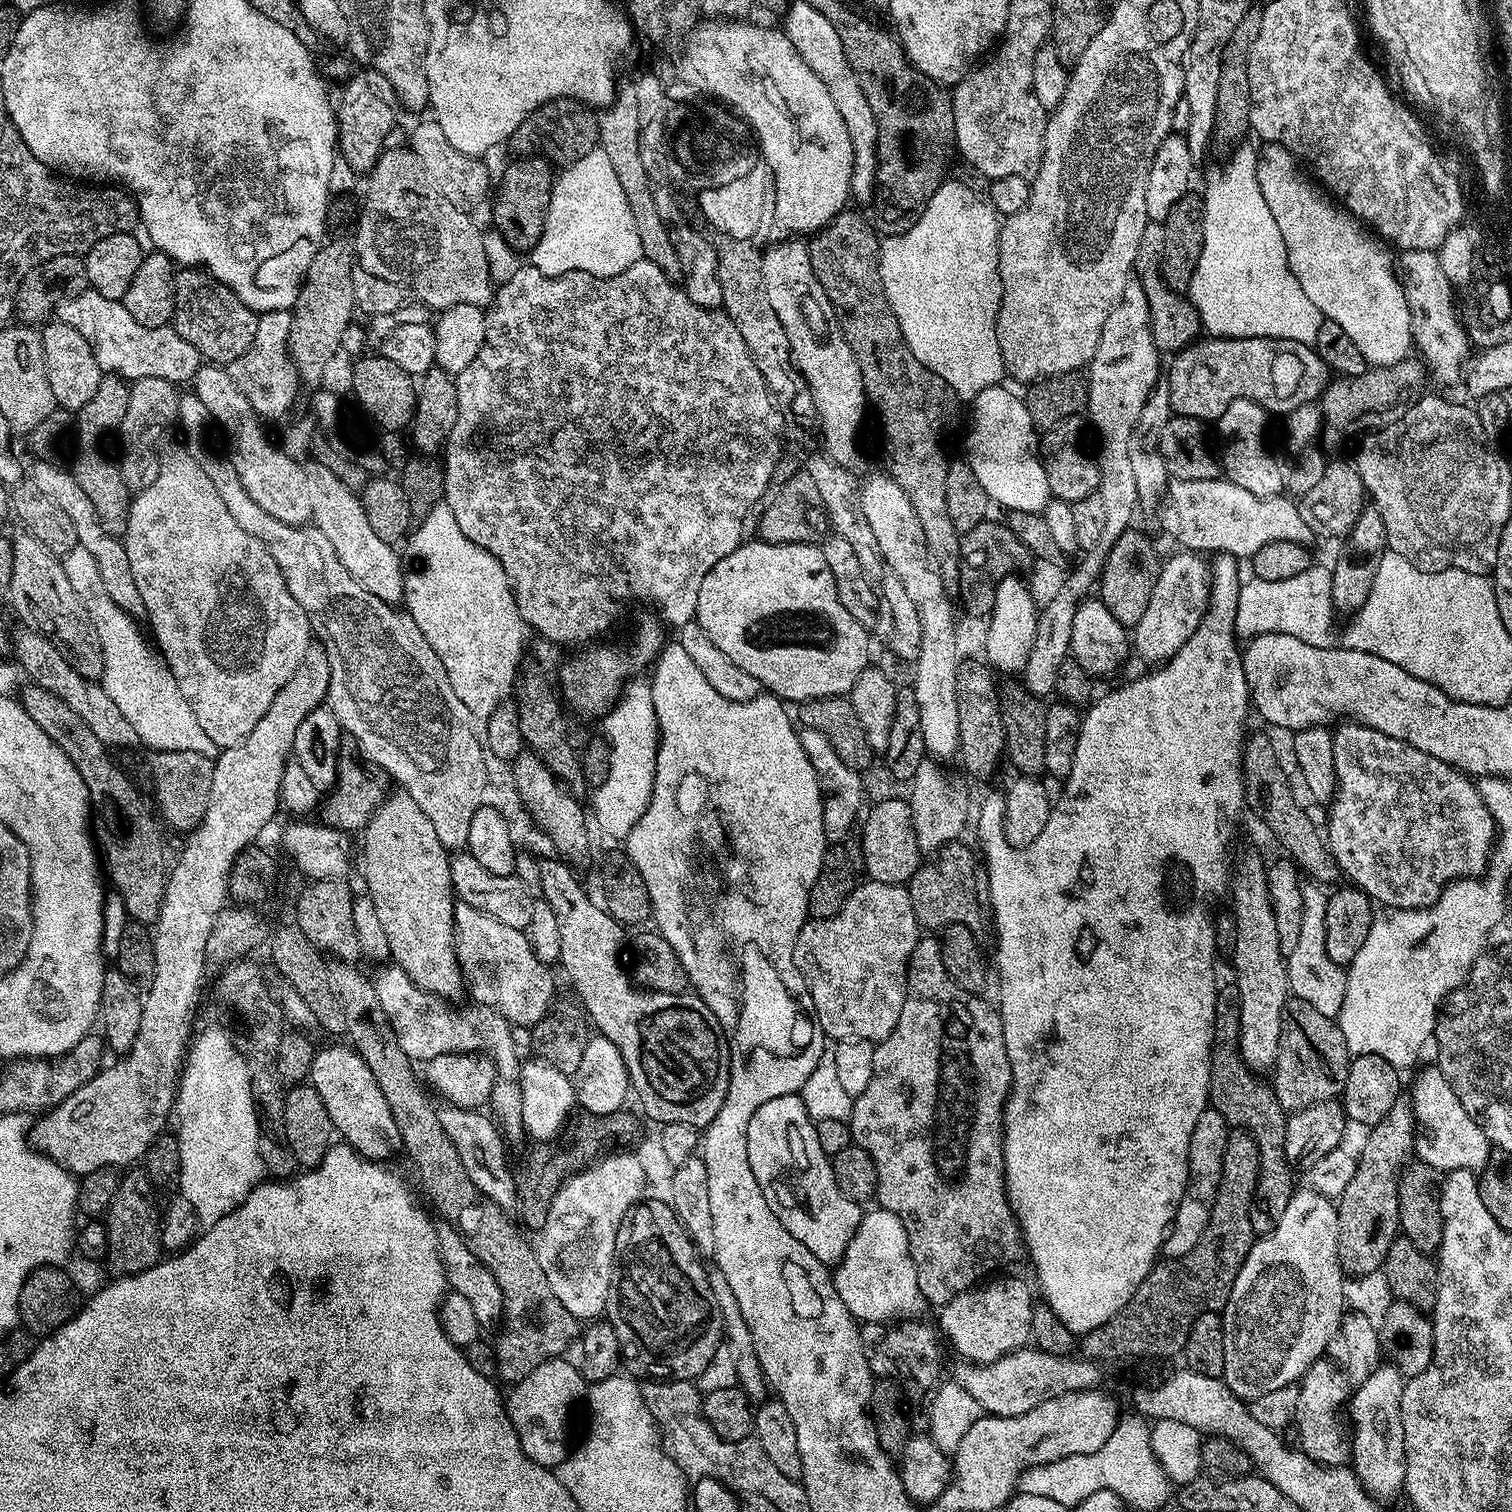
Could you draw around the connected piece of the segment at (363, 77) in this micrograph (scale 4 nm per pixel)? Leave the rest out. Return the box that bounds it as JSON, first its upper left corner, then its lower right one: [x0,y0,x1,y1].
[338,67,398,174]

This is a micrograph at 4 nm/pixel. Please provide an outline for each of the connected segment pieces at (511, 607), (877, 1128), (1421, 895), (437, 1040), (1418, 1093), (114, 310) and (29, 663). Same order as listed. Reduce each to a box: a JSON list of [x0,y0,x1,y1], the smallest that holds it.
[[402,502,526,722],[852,934,1025,1306],[1326,722,1498,910],[374,962,525,1141],[1412,1066,1490,1174],[55,290,202,386],[12,629,139,750]]

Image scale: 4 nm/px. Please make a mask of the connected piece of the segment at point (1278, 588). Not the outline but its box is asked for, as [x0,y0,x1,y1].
[1236,566,1333,648]

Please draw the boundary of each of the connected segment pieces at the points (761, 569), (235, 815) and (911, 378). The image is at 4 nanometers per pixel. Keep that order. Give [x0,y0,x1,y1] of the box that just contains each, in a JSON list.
[[696,538,869,702],[30,642,330,1177],[807,210,962,557]]

